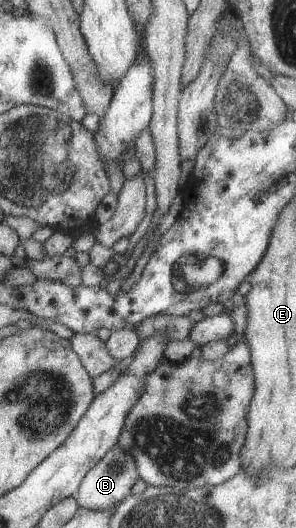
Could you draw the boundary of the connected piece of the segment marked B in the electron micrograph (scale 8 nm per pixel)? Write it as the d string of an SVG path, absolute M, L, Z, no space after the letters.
M115 444L103 456L103 459L85 474L75 493L75 498L80 507L93 509L93 511L105 511L105 509L116 507L120 501L123 501L130 494L131 487L137 483L137 479L139 475L137 475L137 465L135 465L133 455L129 455L127 451L123 451L119 445Z

